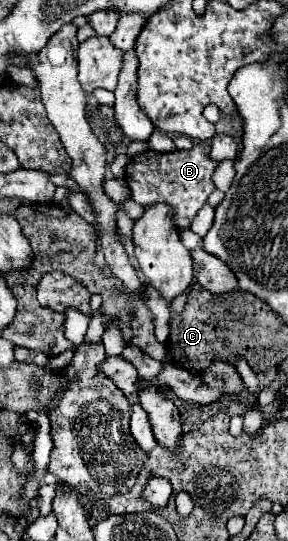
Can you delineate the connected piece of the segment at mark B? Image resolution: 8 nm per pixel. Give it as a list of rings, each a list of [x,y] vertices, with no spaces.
[[[202,141],[196,143],[190,151],[146,151],[132,157],[126,167],[126,183],[132,193],[132,199],[144,207],[166,203],[172,209],[172,221],[178,227],[188,227],[198,209],[206,203],[208,195],[216,189],[212,183],[212,171],[216,163],[208,157],[208,151],[210,145]]]

